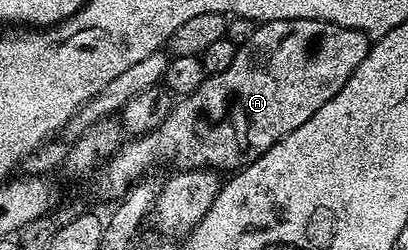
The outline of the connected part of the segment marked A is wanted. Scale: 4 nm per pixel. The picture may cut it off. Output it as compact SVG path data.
M289 18L272 20L257 25L248 40L239 45L236 57L225 72L206 77L196 92L179 97L174 103L168 120L152 132L134 136L122 149L105 163L102 174L102 190L113 200L122 195L140 178L151 173L154 166L175 162L178 170L204 170L213 168L219 172L234 172L256 161L272 144L284 140L288 132L296 132L300 124L312 120L328 100L332 100L348 84L352 72L360 68L360 60L368 56L371 39L356 28L344 28L324 20Z

